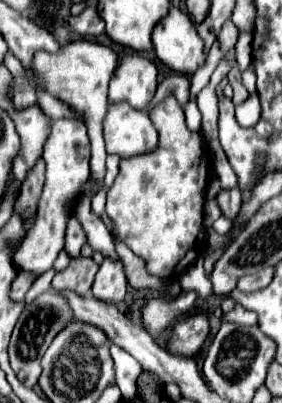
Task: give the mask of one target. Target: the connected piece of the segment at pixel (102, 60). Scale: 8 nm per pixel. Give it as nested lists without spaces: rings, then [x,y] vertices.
[[[77,40],[59,48],[59,52],[55,54],[43,50],[35,52],[31,66],[25,70],[27,80],[31,82],[33,88],[43,86],[45,92],[53,94],[57,100],[65,102],[73,112],[83,116],[91,140],[91,174],[99,180],[105,176],[105,156],[107,156],[103,134],[101,134],[101,122],[107,112],[107,84],[117,66],[117,58],[119,56],[109,46]]]

